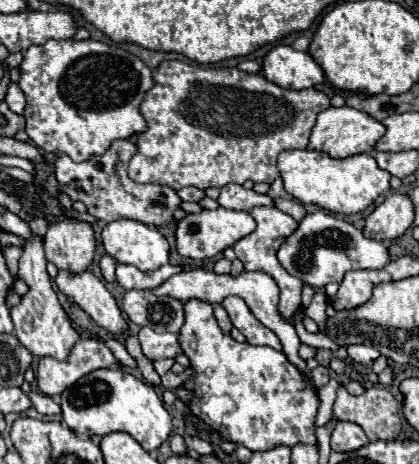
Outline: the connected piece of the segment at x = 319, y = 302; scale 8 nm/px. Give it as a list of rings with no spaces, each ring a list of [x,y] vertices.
[[[316,290],[316,296],[312,298],[312,304],[306,308],[306,316],[310,316],[314,322],[318,322],[320,330],[324,330],[326,306],[328,306],[328,298],[326,298],[324,290]]]

